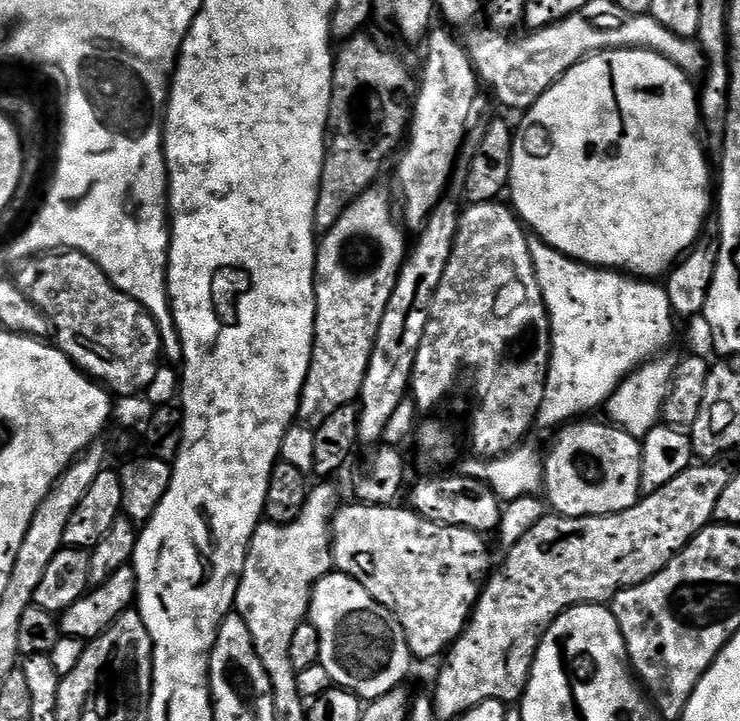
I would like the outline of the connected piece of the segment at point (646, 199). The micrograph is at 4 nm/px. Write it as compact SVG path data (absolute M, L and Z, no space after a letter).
M612 48L608 52L596 52L575 64L521 116L524 117L520 120L520 128L518 124L512 138L512 161L506 192L509 197L512 195L510 204L516 215L539 239L576 260L601 268L623 270L637 278L663 277L689 248L696 245L705 231L704 219L708 211L714 208L714 172L708 169L708 156L702 143L697 85L685 72L678 70L674 62L662 58L657 52L647 52L641 48Z

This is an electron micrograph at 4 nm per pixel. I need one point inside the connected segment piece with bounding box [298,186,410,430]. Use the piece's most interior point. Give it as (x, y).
(358, 260)

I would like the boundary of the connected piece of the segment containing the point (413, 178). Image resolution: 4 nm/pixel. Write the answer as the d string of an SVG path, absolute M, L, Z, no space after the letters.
M433 27L426 37L428 49L424 52L424 73L418 76L418 91L412 104L406 143L399 153L400 161L396 164L396 184L404 199L402 220L413 230L419 230L428 223L428 216L441 199L440 187L452 172L452 155L472 120L476 95L482 89L476 67L468 57L467 47L461 41L459 44L447 32L449 29L444 28Z

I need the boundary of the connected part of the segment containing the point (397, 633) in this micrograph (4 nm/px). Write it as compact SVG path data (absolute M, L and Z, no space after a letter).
M331 571L312 587L312 607L310 622L320 635L320 664L326 666L333 685L344 688L360 697L361 701L377 700L390 690L405 683L408 671L414 665L414 657L406 634L400 625L400 619L386 606L382 606L353 576L344 572Z

